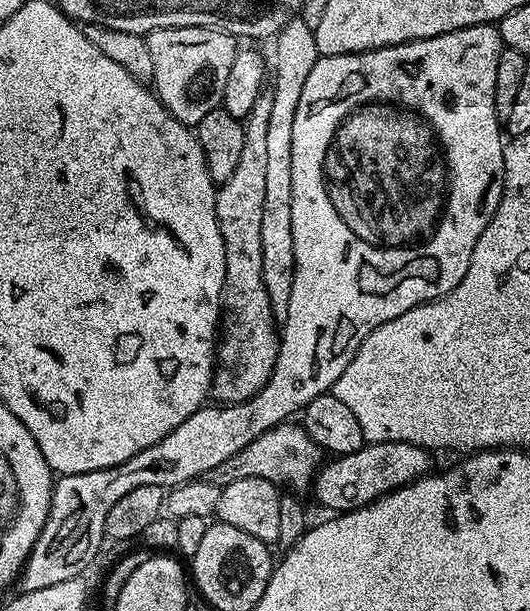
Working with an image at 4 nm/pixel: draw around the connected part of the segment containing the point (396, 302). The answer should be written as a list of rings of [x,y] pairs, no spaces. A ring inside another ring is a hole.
[[[495,24],[471,25],[458,31],[443,33],[430,39],[421,41],[407,41],[401,45],[391,45],[381,49],[371,49],[365,53],[347,53],[346,55],[334,55],[333,57],[321,57],[314,63],[314,71],[306,79],[302,86],[302,99],[298,99],[298,111],[294,111],[294,164],[292,177],[294,182],[294,207],[292,208],[292,222],[294,223],[294,259],[296,270],[294,271],[294,287],[290,287],[290,303],[286,315],[282,318],[282,328],[279,330],[280,350],[274,363],[274,371],[270,379],[260,391],[254,394],[248,401],[228,403],[221,407],[216,403],[205,404],[190,419],[178,423],[170,435],[158,439],[154,447],[146,447],[146,451],[138,451],[126,463],[106,467],[102,471],[86,471],[85,473],[65,473],[55,478],[52,486],[52,502],[48,518],[44,524],[44,530],[38,535],[38,539],[32,548],[32,554],[18,578],[18,589],[21,593],[30,591],[42,591],[42,587],[54,587],[54,583],[66,583],[66,579],[74,579],[81,576],[84,568],[96,557],[100,544],[105,544],[104,524],[106,515],[110,515],[110,507],[134,491],[134,487],[153,485],[170,490],[175,485],[181,485],[187,481],[195,481],[211,474],[218,463],[226,463],[238,451],[242,451],[258,435],[262,435],[267,429],[287,422],[299,414],[318,395],[329,392],[332,385],[346,371],[346,363],[354,359],[358,347],[382,323],[390,323],[390,319],[398,319],[406,311],[414,307],[424,305],[428,301],[437,301],[442,295],[446,295],[466,275],[466,267],[470,267],[470,259],[474,255],[474,243],[478,243],[482,231],[490,223],[490,219],[496,213],[500,202],[500,196],[504,190],[504,147],[505,138],[502,136],[502,118],[496,113],[494,107],[494,79],[498,72],[498,55],[502,48],[500,30]]]

